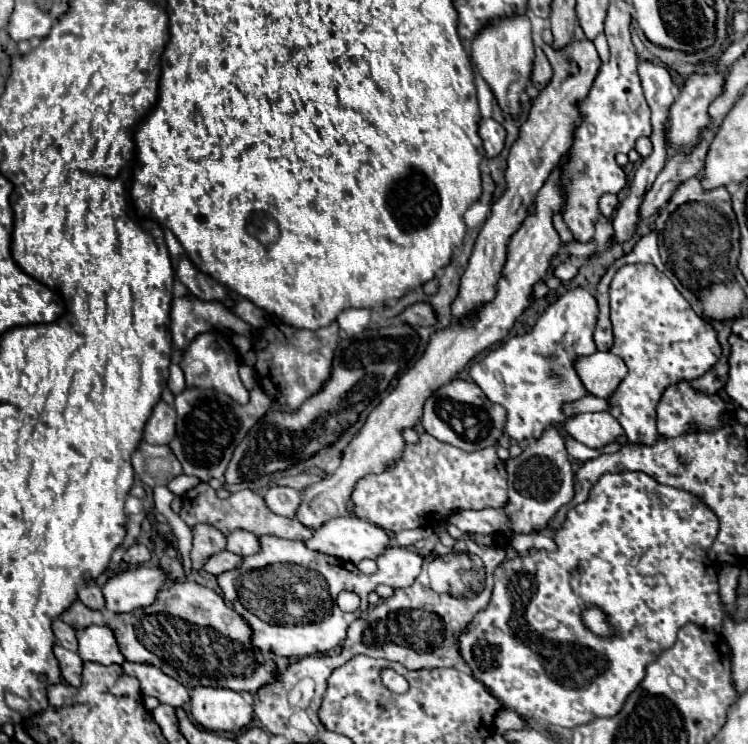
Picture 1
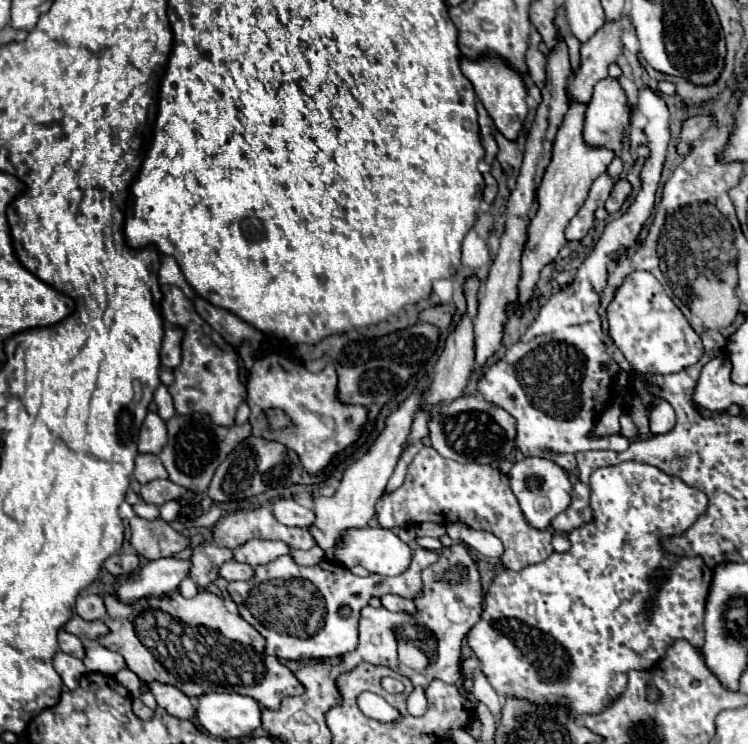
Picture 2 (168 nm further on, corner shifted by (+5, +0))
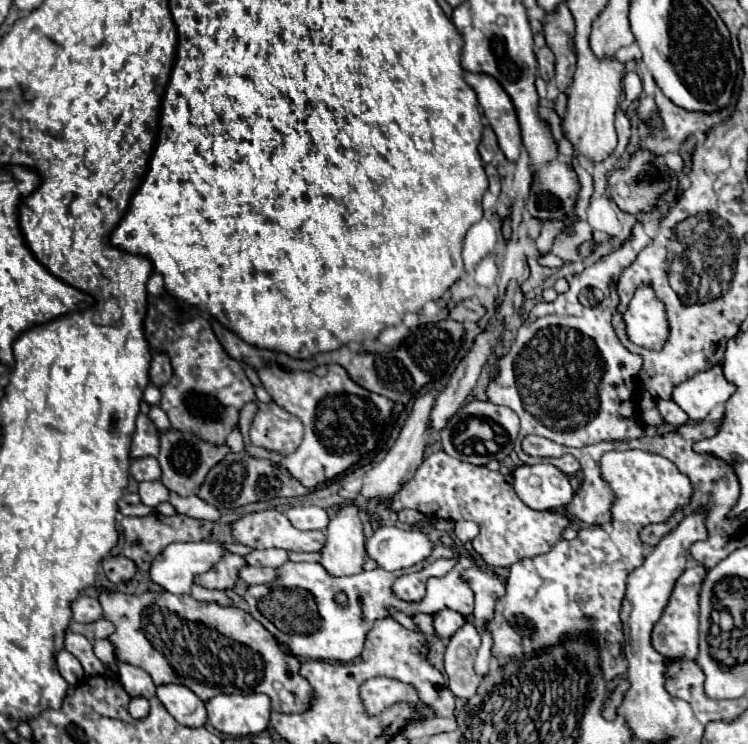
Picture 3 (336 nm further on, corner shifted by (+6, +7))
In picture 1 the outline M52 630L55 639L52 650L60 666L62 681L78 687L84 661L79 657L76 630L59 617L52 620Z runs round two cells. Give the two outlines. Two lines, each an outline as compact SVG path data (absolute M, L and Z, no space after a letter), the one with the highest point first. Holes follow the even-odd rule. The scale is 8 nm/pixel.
M57 617L52 620L52 630L56 643L71 650L71 652L78 651L78 641L74 628Z
M54 643L53 654L60 666L62 681L71 686L81 685L83 659L79 657L78 651L71 652L58 643Z

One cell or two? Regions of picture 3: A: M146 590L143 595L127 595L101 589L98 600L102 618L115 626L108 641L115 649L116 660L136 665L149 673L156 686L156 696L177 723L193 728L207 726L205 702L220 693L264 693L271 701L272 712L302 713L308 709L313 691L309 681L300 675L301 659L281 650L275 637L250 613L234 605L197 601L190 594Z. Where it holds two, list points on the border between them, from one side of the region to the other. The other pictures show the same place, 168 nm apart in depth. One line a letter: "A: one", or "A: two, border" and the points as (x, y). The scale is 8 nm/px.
A: two, border (156, 686), (168, 683), (183, 684), (190, 688), (204, 702)

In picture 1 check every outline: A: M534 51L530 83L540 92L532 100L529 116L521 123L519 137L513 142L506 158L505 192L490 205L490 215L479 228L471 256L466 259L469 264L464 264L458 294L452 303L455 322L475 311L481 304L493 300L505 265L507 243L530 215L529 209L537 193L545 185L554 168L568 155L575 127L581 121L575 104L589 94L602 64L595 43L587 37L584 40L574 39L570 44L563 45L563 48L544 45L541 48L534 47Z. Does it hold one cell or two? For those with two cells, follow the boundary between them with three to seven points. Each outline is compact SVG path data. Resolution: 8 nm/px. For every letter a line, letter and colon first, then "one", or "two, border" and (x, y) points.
A: two, border (542, 47), (541, 49), (550, 64), (551, 74), (540, 91)

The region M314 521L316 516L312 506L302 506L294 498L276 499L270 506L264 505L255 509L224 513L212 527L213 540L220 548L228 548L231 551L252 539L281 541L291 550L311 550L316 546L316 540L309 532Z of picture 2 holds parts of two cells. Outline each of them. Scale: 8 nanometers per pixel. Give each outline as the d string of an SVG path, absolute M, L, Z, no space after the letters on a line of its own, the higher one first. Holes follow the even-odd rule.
M294 498L276 499L270 504L270 509L284 526L310 529L316 521L312 506L302 506Z
M264 505L255 509L241 509L237 512L223 514L222 517L212 527L213 540L220 548L228 548L231 551L241 547L244 543L252 539L281 541L290 547L291 550L311 550L316 546L316 540L307 528L297 528L284 526L276 520L271 512L270 506Z

